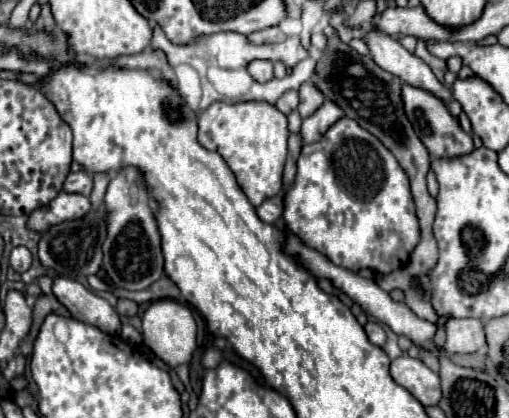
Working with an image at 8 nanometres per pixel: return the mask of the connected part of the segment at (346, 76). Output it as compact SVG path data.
M326 26L324 34L328 36L328 48L326 54L318 60L316 66L316 78L314 84L322 90L324 98L340 104L340 108L346 112L348 118L356 120L362 128L372 132L400 162L402 170L406 172L410 186L412 186L412 196L416 204L416 216L420 222L420 240L410 254L410 260L406 264L406 270L412 276L422 276L436 264L436 240L432 236L432 220L436 216L436 200L430 198L426 190L426 174L430 170L430 156L420 138L416 136L410 120L406 118L404 112L404 102L402 102L402 80L398 76L392 76L390 72L382 70L370 56L360 56L356 50L352 50L348 44L344 44L336 30Z

